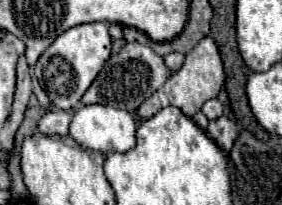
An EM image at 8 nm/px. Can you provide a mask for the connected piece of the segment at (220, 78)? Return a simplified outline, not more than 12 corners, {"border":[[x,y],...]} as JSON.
{"border":[[205,37],[183,67],[137,109],[151,119],[173,105],[193,117],[217,97],[225,73],[217,45]]}

